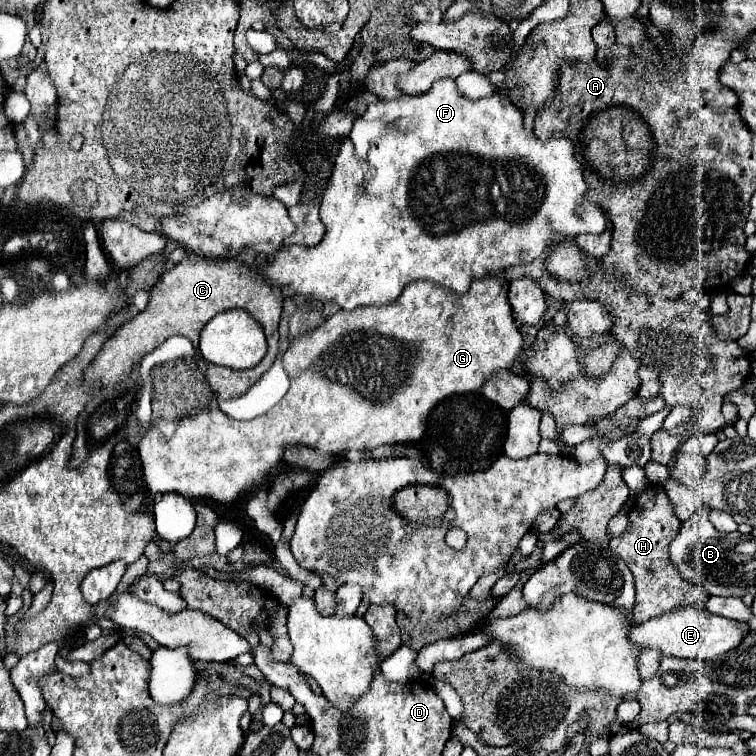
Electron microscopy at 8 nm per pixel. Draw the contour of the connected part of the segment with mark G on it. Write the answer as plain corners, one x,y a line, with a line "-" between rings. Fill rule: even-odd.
484,277
484,279
474,279
468,293
464,295
456,295
450,293
450,289
444,289
440,285
434,285
432,281
412,281
410,285
406,285
406,289
402,291
400,299
396,299
390,305
380,305
380,307
356,307
354,311
338,311
336,315
332,315
330,319
326,319
324,325
298,335
290,347
286,349
286,353
282,355
282,363
284,369
292,381
288,393
284,395
284,399
270,409
268,413
252,419
252,421
236,421
232,417
228,417
226,413
222,413
220,409
208,409
208,411
200,411
196,417
184,417
176,423
176,431
170,439
164,439
162,433
158,431
156,425
152,425
140,445
138,445
138,453
140,453
140,461
142,461
142,471
144,471
144,481
148,485
148,491
152,495
156,493
180,493
184,497
212,497
214,501
222,501
222,503
230,503
234,501
242,491
246,489
254,489
258,487
264,477
268,475
268,471
282,459
282,453
288,445
306,445
312,449
318,449
322,453
330,453
330,455
342,455
348,449
376,449
380,445
394,445
394,443
412,443
418,441
424,431
426,431
426,423
428,423
428,415
434,409
434,405
450,395
460,395
460,393
470,393
470,391
478,391
486,379
490,379
490,375
494,371
500,369
508,369
510,363
518,357
518,351
522,349
522,335
514,323
514,315
508,303
508,287
500,283
498,277

